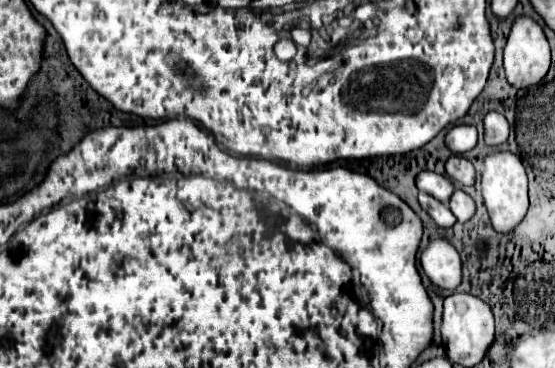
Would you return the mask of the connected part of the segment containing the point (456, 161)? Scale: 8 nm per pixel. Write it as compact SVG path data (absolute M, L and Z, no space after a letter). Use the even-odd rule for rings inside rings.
M462 155L448 157L448 161L446 161L446 173L448 173L450 179L460 181L462 185L474 185L474 179L476 179L474 165L468 159L464 159Z

